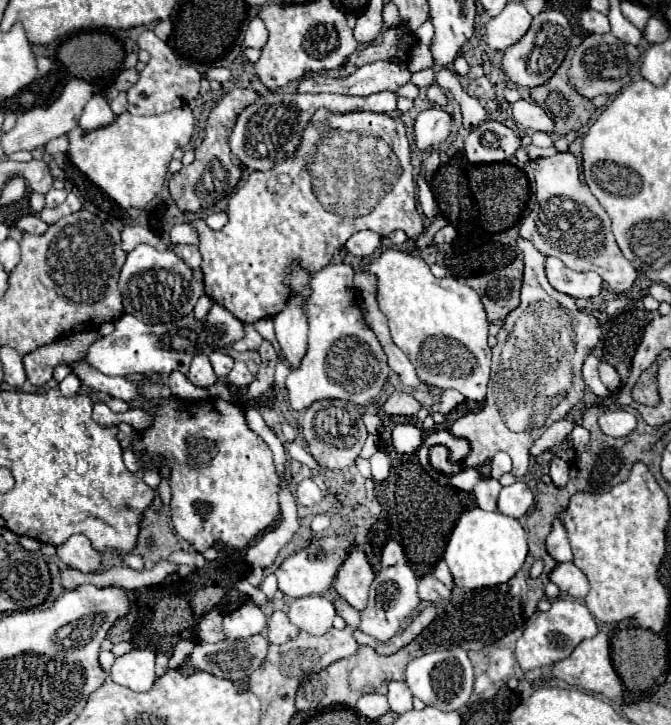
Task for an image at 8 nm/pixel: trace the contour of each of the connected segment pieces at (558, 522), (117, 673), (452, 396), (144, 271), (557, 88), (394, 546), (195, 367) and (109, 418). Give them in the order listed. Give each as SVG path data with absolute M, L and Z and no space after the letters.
M558 512L556 520L552 524L552 530L546 538L546 550L558 564L572 562L572 550L570 550L570 544L566 538L566 528L564 528L564 514L566 512Z
M148 648L132 650L132 652L116 658L110 676L116 684L126 686L134 692L148 692L156 680L154 658L156 658L156 654Z
M446 390L440 396L440 412L448 414L452 408L456 408L460 402L464 402L464 396L458 390Z
M140 244L128 254L120 272L118 286L124 302L124 312L148 324L174 322L188 316L196 300L204 294L204 284L192 278L192 270L172 250L158 252L148 244Z
M572 50L568 52L562 66L554 72L554 76L546 84L530 88L532 100L552 116L556 124L554 134L560 134L560 136L584 126L596 110L594 104L588 98L580 96L568 82L570 56L572 56Z
M390 540L390 542L386 542L386 546L384 546L384 552L382 552L382 568L388 568L388 566L394 566L394 564L398 564L398 562L402 562L402 560L406 559L406 554L404 554L404 548L400 548L400 544L398 542L394 542L394 540Z
M198 354L198 356L192 360L190 372L188 372L188 380L190 380L194 386L200 386L200 388L212 386L212 384L218 380L218 376L216 376L214 370L212 370L212 364L210 364L208 356Z
M96 402L96 404L94 404L94 414L92 414L92 418L94 418L96 422L100 422L102 426L116 426L116 424L120 424L120 422L132 424L132 422L134 422L134 412L128 410L128 412L124 412L124 414L112 414L112 410L110 410L104 402Z

